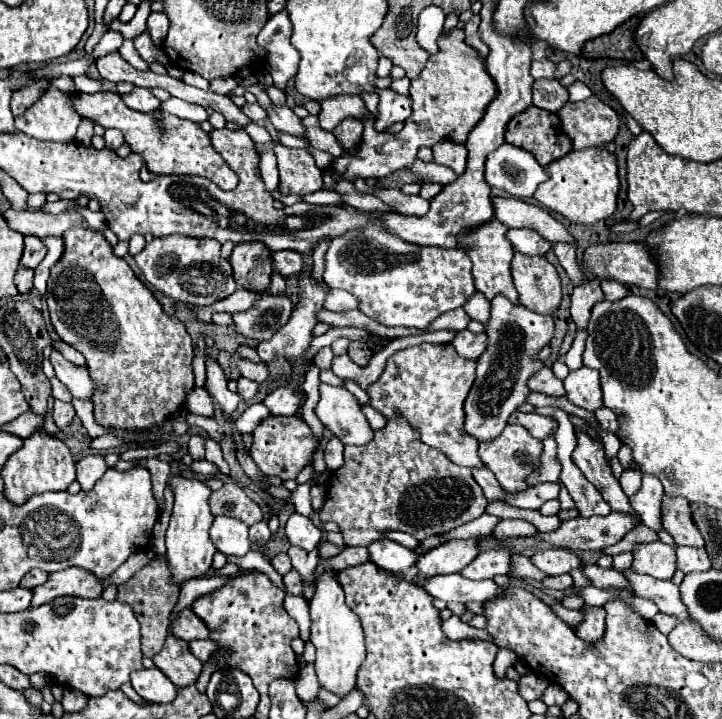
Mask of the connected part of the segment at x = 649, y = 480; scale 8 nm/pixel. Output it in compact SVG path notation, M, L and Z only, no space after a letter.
M643 475L641 489L631 497L631 507L639 513L645 527L653 531L661 531L661 519L659 519L659 505L663 497L663 485L655 475Z

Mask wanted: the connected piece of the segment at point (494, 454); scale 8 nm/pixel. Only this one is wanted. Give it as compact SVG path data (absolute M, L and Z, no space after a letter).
M505 425L503 433L491 441L491 443L479 443L479 457L487 465L487 469L497 477L497 481L503 485L503 489L509 489L509 493L517 493L527 489L525 477L539 467L539 455L541 455L541 441L535 441L523 427L519 425Z

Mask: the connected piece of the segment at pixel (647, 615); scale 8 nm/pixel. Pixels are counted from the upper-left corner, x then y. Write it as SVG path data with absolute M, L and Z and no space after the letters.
M633 595L633 597L625 599L625 603L627 603L635 613L639 613L643 619L647 619L647 621L651 621L651 619L659 613L659 609L657 609L657 605L655 605L653 601L647 601L647 599L639 597L639 595Z

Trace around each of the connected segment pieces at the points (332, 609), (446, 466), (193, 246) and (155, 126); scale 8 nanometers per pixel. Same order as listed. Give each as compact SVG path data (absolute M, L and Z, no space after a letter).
M327 571L317 581L317 591L309 603L311 609L311 643L315 645L315 673L319 685L339 697L349 695L355 689L357 669L365 657L365 643L363 643L363 629L355 613L345 605L343 589L333 577L333 571Z
M393 417L393 419L387 419L387 425L379 431L375 431L375 437L373 441L369 441L367 445L347 445L345 447L345 465L339 469L339 473L331 475L329 477L329 483L327 483L327 501L323 505L323 509L319 511L319 519L325 523L325 521L335 521L339 527L341 527L341 533L343 533L343 539L345 539L345 545L361 545L361 547L367 547L371 541L379 539L383 531L403 531L403 533L409 533L413 535L417 541L423 541L425 537L431 537L431 535L443 535L447 533L449 529L453 527L459 527L463 523L469 523L477 517L481 517L485 513L485 507L487 507L487 499L483 497L481 493L481 487L475 483L473 475L471 475L471 469L467 467L459 467L459 465L451 465L451 461L447 461L447 457L443 457L443 453L439 453L437 449L431 449L427 447L421 439L419 439L419 433L409 425L409 421L405 417Z
M179 235L155 237L141 253L135 255L135 263L143 271L145 279L165 295L187 305L211 305L229 297L237 289L231 265L227 259L221 259L219 251L221 245L211 239L187 239Z
M99 91L93 95L75 93L73 105L79 115L89 117L93 123L101 123L103 127L115 127L123 133L125 143L131 147L133 153L143 157L145 167L155 175L201 175L219 185L223 191L233 191L239 183L235 171L225 163L225 159L215 151L211 145L209 133L201 129L199 123L179 119L165 111L155 113L139 113L129 109L121 95L111 91Z

